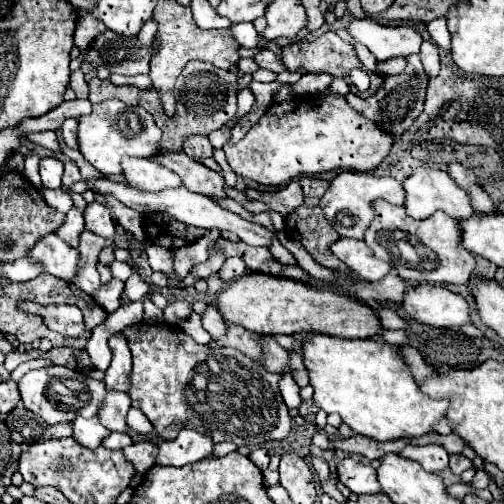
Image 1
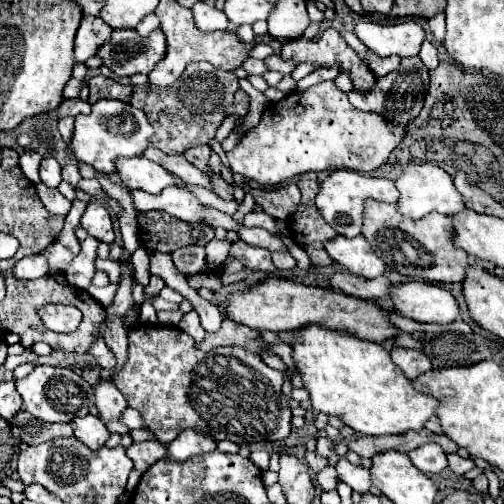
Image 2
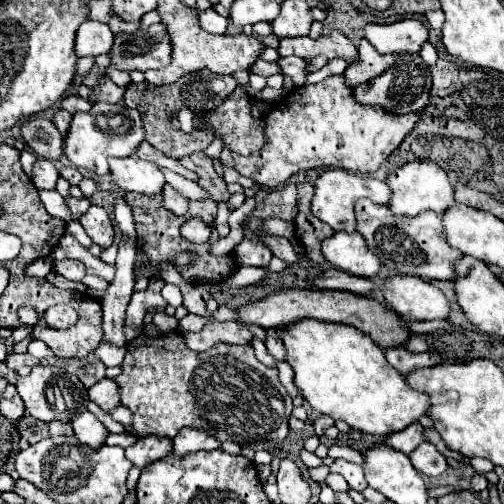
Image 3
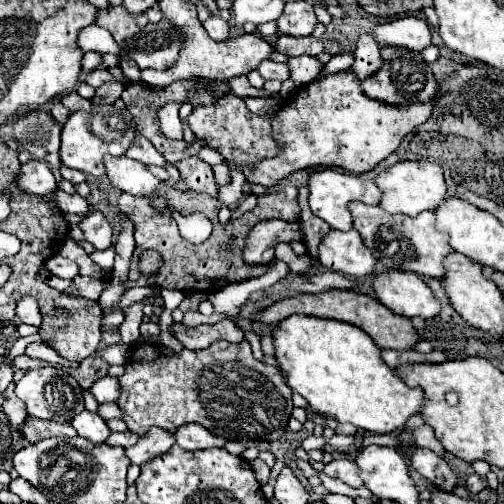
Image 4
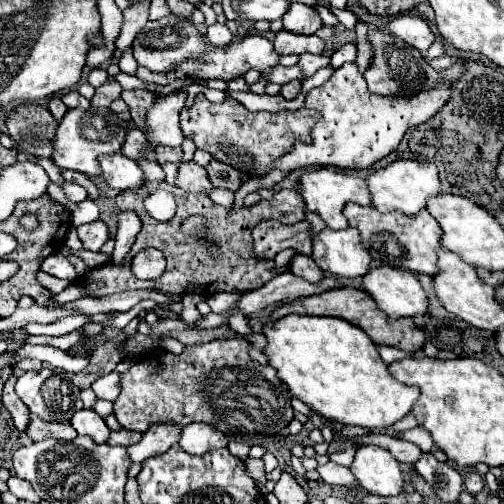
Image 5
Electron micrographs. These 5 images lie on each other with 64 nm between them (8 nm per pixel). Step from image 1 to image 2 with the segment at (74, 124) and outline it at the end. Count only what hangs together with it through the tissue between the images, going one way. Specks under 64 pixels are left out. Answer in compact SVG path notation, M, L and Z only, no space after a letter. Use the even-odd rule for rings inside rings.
M64 116L64 118L60 118L58 122L56 122L56 126L58 126L58 132L60 132L60 136L62 136L62 140L68 144L68 140L72 138L72 124L74 124L74 118L72 116Z

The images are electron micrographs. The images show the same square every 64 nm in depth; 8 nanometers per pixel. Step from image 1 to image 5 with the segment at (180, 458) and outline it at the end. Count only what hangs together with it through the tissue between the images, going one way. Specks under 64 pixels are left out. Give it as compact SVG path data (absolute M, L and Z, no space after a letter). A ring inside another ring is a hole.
M188 424L182 428L180 446L194 456L202 456L204 452L210 452L214 448L224 448L228 444L226 434L212 428L210 424Z

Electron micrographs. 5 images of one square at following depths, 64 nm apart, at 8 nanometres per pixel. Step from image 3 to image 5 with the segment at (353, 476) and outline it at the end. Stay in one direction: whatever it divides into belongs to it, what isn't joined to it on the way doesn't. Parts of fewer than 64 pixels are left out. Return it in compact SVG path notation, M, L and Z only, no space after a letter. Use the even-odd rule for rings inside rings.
M332 460L324 466L318 466L316 468L318 474L320 474L320 480L326 482L326 484L332 484L332 486L344 486L344 488L350 488L356 484L356 480L352 478L352 472L350 468L344 468L344 466L338 466L334 464Z

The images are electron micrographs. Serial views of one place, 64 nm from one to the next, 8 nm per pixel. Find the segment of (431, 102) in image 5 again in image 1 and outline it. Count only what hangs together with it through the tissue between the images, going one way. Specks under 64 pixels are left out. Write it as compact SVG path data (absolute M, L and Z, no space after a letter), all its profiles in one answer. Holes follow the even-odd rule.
M326 94L320 102L302 96L276 102L276 110L266 110L238 144L224 146L224 154L238 176L256 180L262 186L280 186L272 182L290 182L302 174L330 170L370 172L388 156L392 144L392 134L352 110L344 96Z

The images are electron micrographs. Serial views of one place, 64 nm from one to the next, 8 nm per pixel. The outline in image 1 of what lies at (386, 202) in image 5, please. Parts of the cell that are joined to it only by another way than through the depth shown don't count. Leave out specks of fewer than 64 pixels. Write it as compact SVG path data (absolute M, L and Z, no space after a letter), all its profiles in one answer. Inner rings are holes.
M424 166L424 168L416 168L404 182L402 182L402 188L404 188L404 210L408 216L416 218L416 220L424 220L426 216L432 216L432 212L436 210L442 210L446 212L448 216L460 220L460 218L468 218L474 214L472 206L470 206L470 200L466 196L466 192L462 188L456 186L456 182L450 178L448 172L440 170L440 168L432 168L432 166Z

